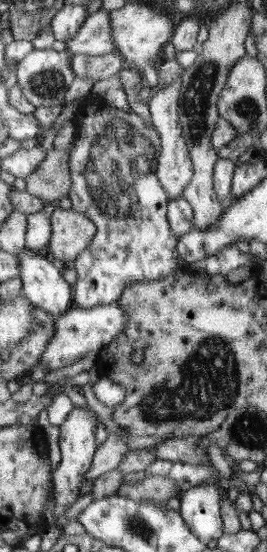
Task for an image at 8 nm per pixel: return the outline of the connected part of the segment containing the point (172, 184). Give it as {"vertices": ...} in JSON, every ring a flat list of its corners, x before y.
{"vertices":[[183,69,183,75,165,89,157,89,156,94,148,102,151,112,153,126,159,132,162,139,162,151,158,160,158,177,162,182,161,186,169,194,170,200,184,197,185,190,189,187,194,175,194,162,191,158,189,147,184,137,184,129,180,122,180,112,178,111,181,88,183,88,183,78,186,70]]}

